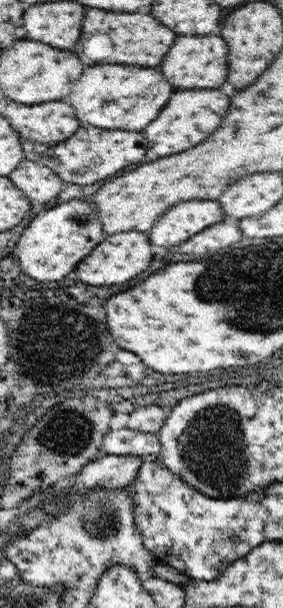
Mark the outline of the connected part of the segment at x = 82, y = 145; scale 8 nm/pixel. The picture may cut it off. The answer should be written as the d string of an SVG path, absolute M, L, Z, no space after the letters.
M81 126L75 136L65 142L40 144L21 139L24 158L51 168L67 184L93 184L107 176L117 174L119 170L139 164L147 152L147 140L141 132L119 132L119 130L99 130Z

